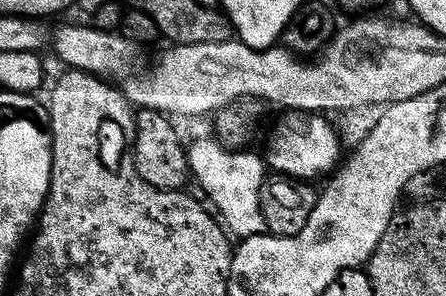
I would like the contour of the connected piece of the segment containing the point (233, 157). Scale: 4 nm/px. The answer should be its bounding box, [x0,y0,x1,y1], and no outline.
[187,138,267,238]

